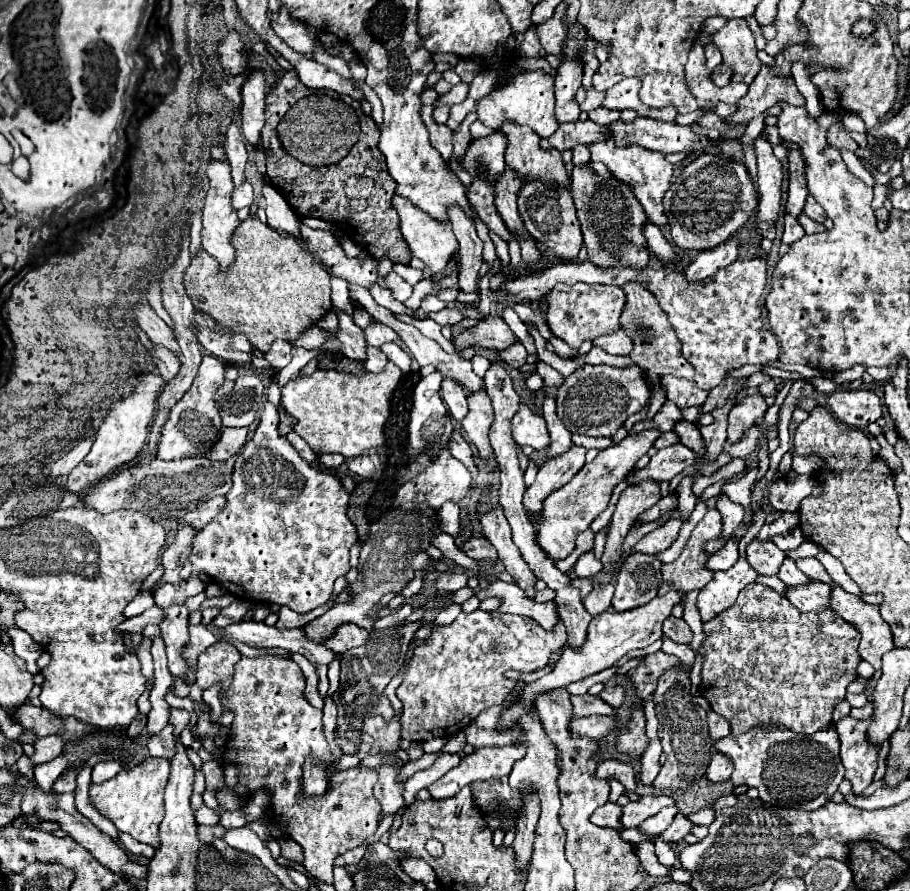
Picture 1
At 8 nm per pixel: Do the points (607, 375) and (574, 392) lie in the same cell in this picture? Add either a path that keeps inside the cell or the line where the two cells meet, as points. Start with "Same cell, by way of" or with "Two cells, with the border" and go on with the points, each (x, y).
Same cell, by way of (589, 381)

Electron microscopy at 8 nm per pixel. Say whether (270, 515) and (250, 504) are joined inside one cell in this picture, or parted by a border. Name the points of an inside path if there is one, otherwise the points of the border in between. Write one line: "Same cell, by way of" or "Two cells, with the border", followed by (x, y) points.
Same cell, by way of (259, 507)

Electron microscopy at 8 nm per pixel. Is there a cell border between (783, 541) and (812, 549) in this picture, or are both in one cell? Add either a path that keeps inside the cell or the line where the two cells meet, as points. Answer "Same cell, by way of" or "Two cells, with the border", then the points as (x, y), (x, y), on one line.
Two cells, with the border (785, 551), (790, 551), (799, 548), (803, 544), (803, 541), (805, 541), (805, 539)

